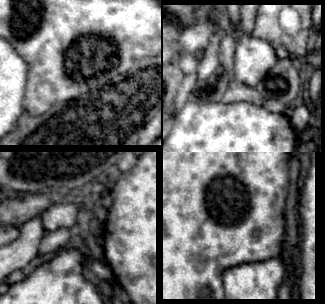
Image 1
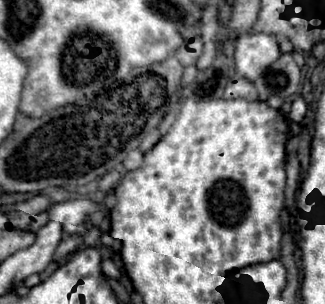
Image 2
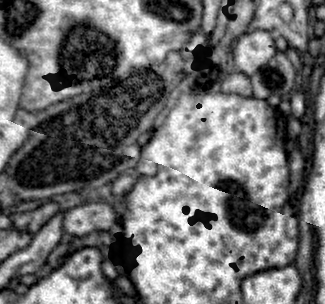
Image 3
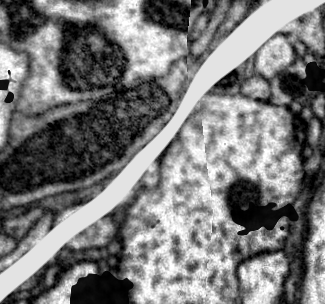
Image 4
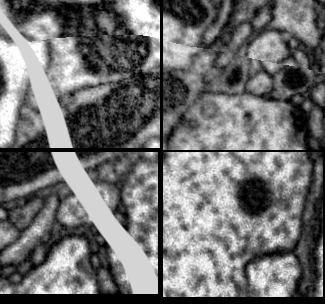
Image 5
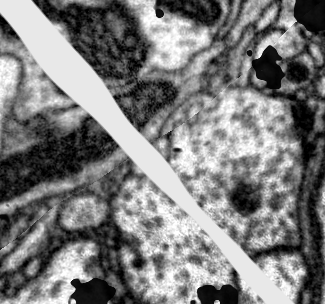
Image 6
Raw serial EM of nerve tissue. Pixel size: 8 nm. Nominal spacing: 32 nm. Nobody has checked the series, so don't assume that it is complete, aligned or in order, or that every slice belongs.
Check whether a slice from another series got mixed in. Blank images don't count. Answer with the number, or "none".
none

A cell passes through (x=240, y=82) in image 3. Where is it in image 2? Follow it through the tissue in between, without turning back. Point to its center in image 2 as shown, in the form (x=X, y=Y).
(x=239, y=88)

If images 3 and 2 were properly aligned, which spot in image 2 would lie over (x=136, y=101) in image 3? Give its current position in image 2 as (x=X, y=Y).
(x=140, y=105)

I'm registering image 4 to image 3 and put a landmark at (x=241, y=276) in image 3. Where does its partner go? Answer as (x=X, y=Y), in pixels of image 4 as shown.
(x=237, y=262)

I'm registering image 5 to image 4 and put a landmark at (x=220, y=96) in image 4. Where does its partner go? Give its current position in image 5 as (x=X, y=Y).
(x=227, y=96)

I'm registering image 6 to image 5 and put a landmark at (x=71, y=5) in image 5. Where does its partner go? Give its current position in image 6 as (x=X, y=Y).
(x=82, y=12)

